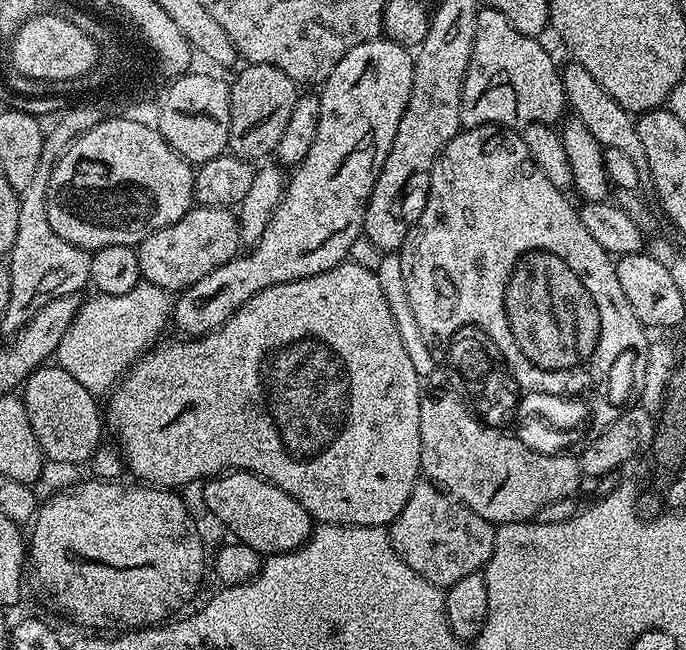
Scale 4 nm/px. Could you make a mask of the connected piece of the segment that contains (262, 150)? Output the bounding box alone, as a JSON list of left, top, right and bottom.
[228,63,298,162]

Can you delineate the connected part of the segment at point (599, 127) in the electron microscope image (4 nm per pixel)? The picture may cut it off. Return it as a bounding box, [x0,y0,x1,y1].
[560,62,651,185]

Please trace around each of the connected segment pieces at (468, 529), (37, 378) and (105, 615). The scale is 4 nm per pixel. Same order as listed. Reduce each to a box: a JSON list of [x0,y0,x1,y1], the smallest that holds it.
[[386,482,496,590],[22,366,102,465],[26,478,206,630]]

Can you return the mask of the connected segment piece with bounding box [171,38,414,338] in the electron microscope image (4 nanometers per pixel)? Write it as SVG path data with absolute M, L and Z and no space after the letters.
M377 38L354 46L334 66L334 70L324 80L319 89L320 113L318 114L318 134L314 134L314 146L301 164L295 165L296 172L287 181L284 197L274 210L262 238L258 238L250 250L227 260L218 270L210 270L194 286L184 289L175 297L172 305L171 323L176 324L177 333L188 338L205 336L215 328L221 328L234 313L254 294L270 286L310 278L322 274L349 259L348 251L361 239L364 230L364 215L368 209L368 199L376 185L378 174L384 169L386 154L394 142L398 122L406 110L412 85L412 62L414 56L407 48L387 38Z

